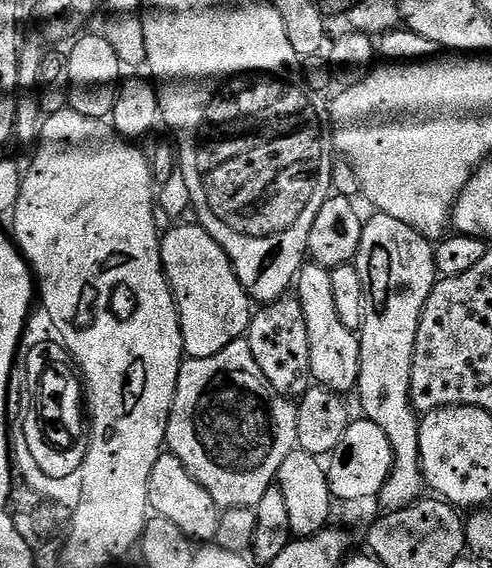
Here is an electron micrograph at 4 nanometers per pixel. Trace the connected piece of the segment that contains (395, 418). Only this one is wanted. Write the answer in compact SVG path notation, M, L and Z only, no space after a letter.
M374 212L373 218L363 224L363 235L359 239L359 251L355 264L359 271L359 279L363 279L365 292L365 310L360 332L363 334L363 348L359 359L359 379L355 397L361 400L364 420L375 423L375 427L383 427L383 435L391 443L393 466L379 494L382 510L392 511L413 505L422 500L421 489L426 488L425 478L421 476L421 456L419 455L419 414L411 403L411 367L415 351L415 335L419 331L419 319L434 285L439 280L435 267L435 245L430 238L416 233L407 223L399 223L399 219L391 219L391 215Z

